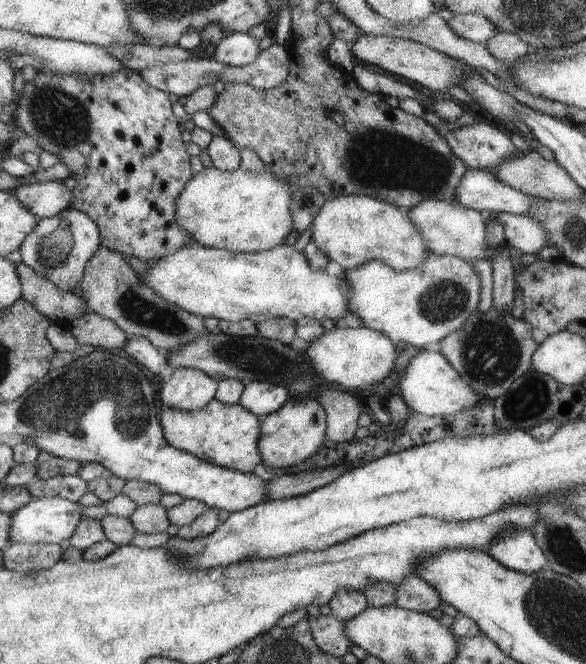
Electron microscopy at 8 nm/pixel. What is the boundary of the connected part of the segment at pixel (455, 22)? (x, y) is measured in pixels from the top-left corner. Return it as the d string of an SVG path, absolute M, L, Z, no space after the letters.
M454 13L447 25L459 36L474 43L486 43L499 28L482 13Z

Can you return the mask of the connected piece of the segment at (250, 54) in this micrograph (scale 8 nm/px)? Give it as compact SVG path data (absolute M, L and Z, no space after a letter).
M232 32L216 45L212 59L234 67L251 64L261 52L260 42L248 33Z

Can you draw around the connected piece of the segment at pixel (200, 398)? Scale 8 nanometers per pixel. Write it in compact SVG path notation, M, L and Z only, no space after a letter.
M177 367L165 376L160 400L172 409L195 412L216 398L220 382L197 369Z

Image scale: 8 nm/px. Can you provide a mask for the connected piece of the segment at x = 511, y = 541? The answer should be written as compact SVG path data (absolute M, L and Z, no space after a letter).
M531 530L505 533L493 543L487 554L505 568L528 575L545 569L548 563Z

